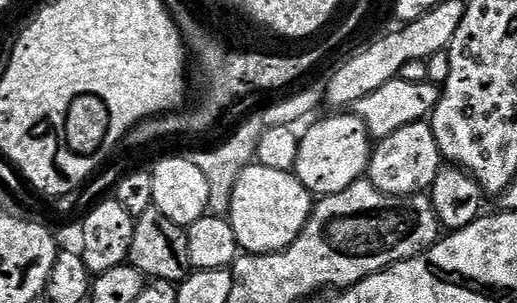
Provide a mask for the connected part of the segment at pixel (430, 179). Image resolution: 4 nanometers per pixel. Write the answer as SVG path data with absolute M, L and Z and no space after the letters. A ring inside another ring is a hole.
M419 120L410 126L402 126L402 130L394 130L390 138L379 141L373 147L366 178L378 190L382 190L382 194L419 196L431 189L441 166L442 157L431 123Z

